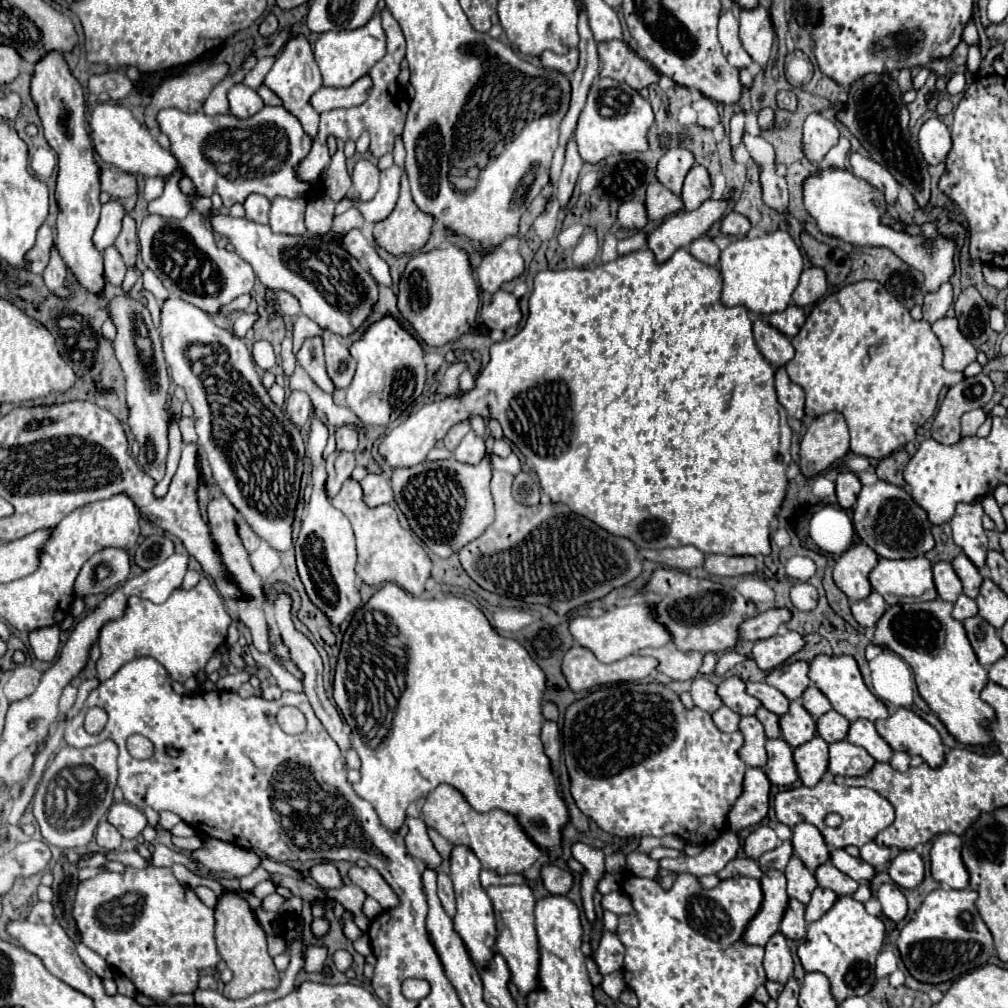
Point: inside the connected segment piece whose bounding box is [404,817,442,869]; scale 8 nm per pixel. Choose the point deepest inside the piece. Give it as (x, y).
(418, 843)

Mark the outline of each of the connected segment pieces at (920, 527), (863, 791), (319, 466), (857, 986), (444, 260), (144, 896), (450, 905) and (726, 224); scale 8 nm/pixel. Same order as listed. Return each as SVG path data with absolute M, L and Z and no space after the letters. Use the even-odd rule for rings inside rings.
M876 481L874 485L862 487L854 507L852 523L862 541L884 559L912 559L922 557L926 551L934 549L932 523L928 513L912 499L906 489L888 481Z
M820 781L814 787L802 785L802 787L780 791L774 797L774 809L776 809L778 821L788 827L798 825L800 821L816 825L820 829L820 833L824 835L826 843L836 849L838 847L842 849L846 845L862 847L862 845L874 841L874 837L880 831L884 831L888 825L894 823L894 807L880 793L876 793L874 789L868 789L868 787L842 787L842 785L836 785L834 781ZM828 813L838 813L842 817L842 825L838 825L836 829L828 827L824 823Z
M314 417L312 429L306 441L308 453L312 457L314 469L312 469L312 499L306 509L306 519L302 523L300 535L294 543L296 547L296 565L298 565L298 575L306 587L306 593L310 601L328 617L332 625L340 625L352 611L356 611L362 605L360 591L358 591L358 581L356 581L356 543L354 543L354 533L348 517L340 513L330 499L326 497L324 491L324 481L326 481L326 469L324 469L324 459L322 451L328 441L328 429L326 425Z
M840 897L838 903L818 921L808 925L806 941L798 947L798 957L802 961L802 967L810 971L820 971L828 977L832 985L832 995L836 1001L844 1001L848 997L864 997L874 985L874 963L876 955L880 953L884 943L884 923L878 917L872 917L866 913L864 905L852 897Z
M458 247L434 249L414 255L398 283L398 311L430 347L460 339L478 313L478 285L472 277L468 255Z
M126 867L124 873L104 871L82 881L74 919L82 943L124 973L138 993L158 1003L178 993L194 993L200 971L220 963L214 943L214 911L190 887L178 883L166 867Z
M438 873L438 897L442 901L442 907L448 917L454 917L456 913L456 899L454 899L454 889L452 881L446 873Z
M732 211L732 213L728 213L726 217L724 217L724 221L722 221L722 233L724 235L732 235L732 237L746 237L748 235L748 231L752 229L752 223L750 223L750 219L748 217L744 217L744 215L740 215L740 213L736 213L736 211Z

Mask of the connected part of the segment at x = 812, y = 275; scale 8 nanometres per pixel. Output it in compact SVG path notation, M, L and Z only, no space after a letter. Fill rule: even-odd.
M808 267L802 271L800 283L796 287L796 291L792 293L792 301L798 307L806 307L806 305L814 305L818 303L824 295L826 295L828 283L826 283L826 273L820 267Z

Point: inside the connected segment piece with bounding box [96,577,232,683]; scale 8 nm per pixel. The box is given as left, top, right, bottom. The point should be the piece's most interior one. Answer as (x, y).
(181, 634)

